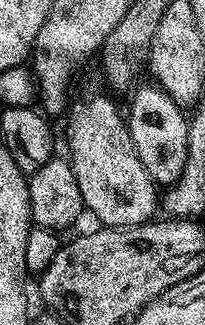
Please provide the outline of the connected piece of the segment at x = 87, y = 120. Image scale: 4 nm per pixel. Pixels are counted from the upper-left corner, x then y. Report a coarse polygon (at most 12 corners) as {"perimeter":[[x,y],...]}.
{"perimeter":[[73,108],[84,209],[109,228],[156,219],[157,185],[124,113]]}

